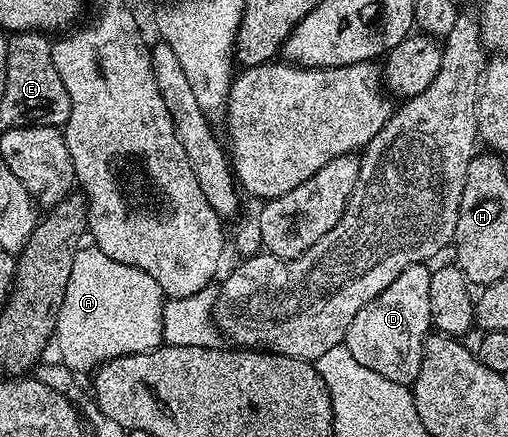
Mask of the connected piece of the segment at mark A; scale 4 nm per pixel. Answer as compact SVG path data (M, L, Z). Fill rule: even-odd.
M96 246L79 247L76 258L72 262L72 274L68 277L68 290L64 290L64 306L60 306L60 314L56 322L54 340L61 363L75 374L93 373L99 364L106 364L121 356L131 356L162 347L162 309L164 293L162 287L152 278L152 274L144 274L144 270L128 266L124 262L116 262L108 258Z

